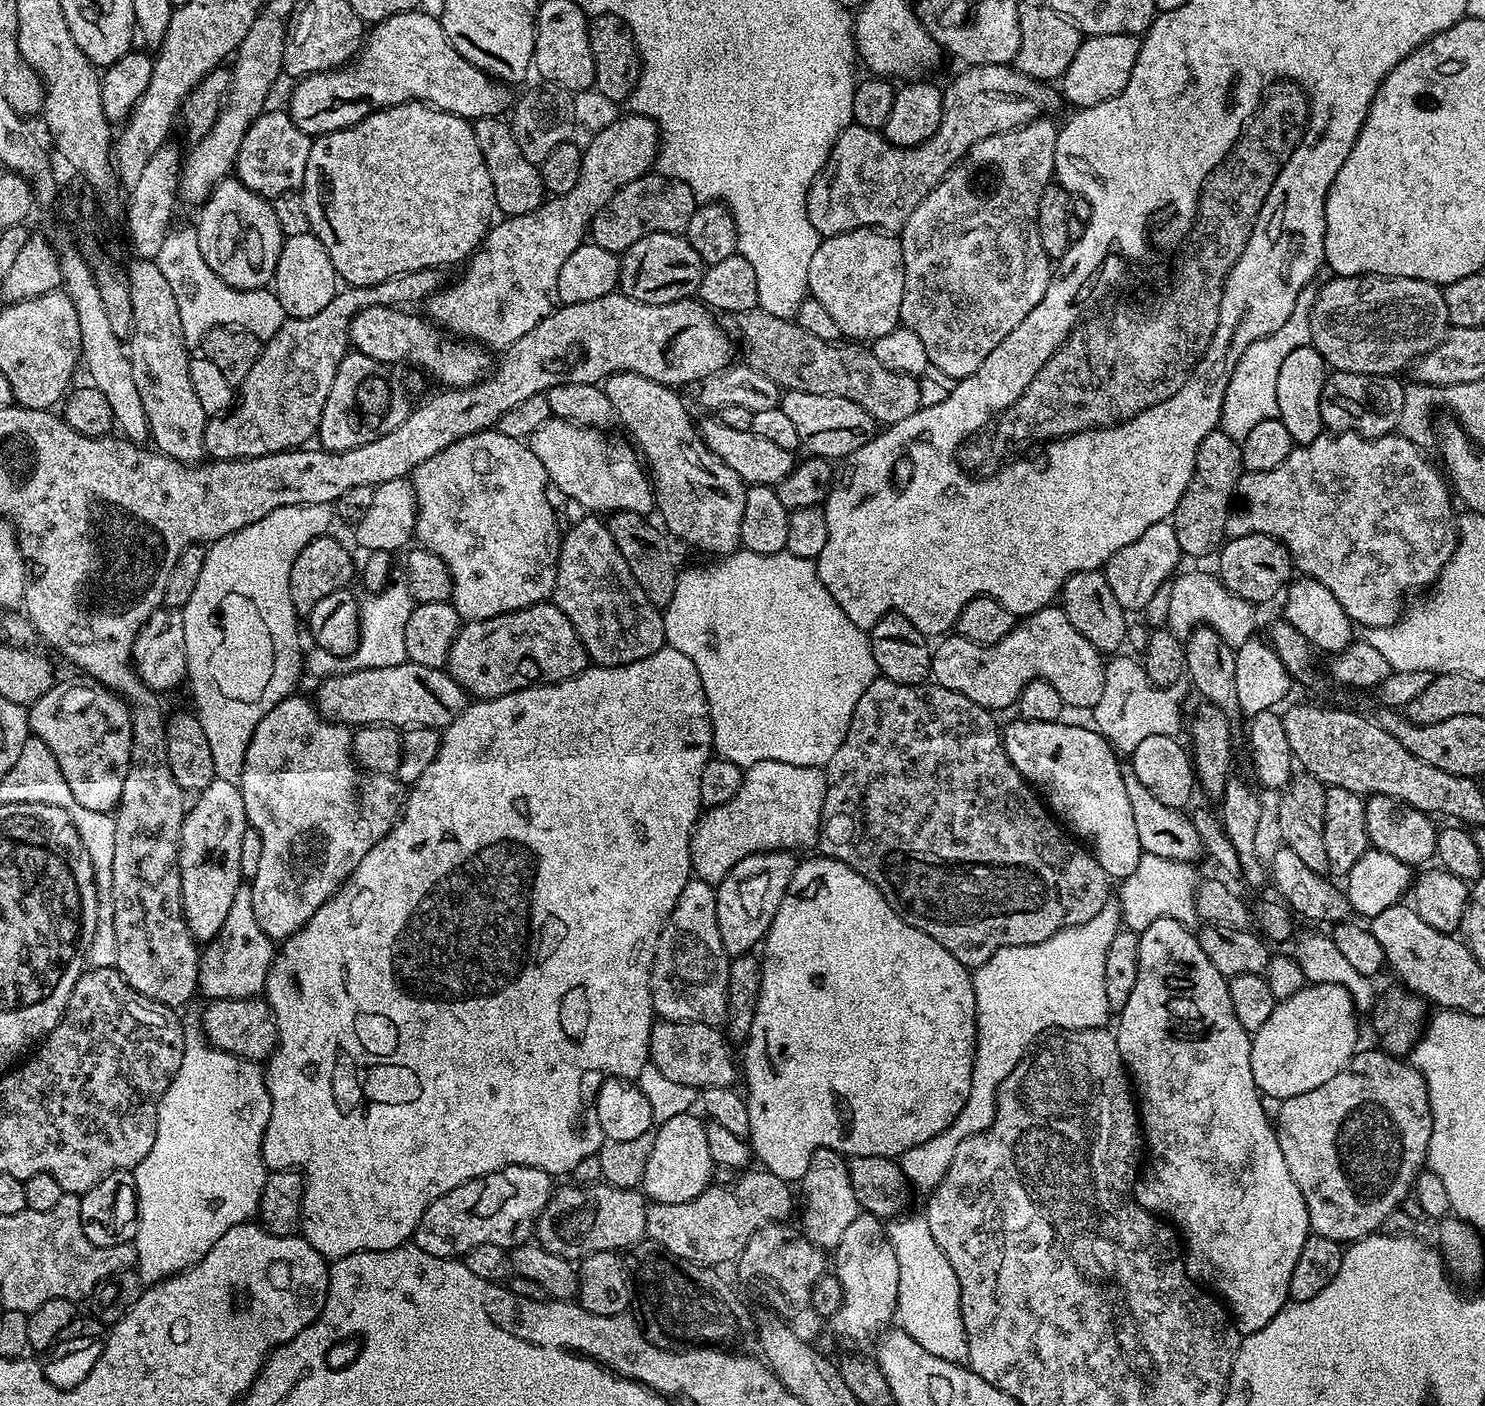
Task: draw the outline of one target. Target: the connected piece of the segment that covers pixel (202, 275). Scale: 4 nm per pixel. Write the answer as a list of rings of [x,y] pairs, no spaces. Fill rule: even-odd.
[[[195,229],[180,230],[167,233],[160,246],[154,263],[159,266],[159,272],[165,275],[174,300],[178,305],[178,318],[181,319],[184,343],[190,348],[197,347],[205,334],[210,330],[221,327],[235,327],[253,335],[256,330],[254,308],[244,302],[239,309],[232,309],[232,299],[237,299],[235,289],[226,287],[205,262],[198,247]]]

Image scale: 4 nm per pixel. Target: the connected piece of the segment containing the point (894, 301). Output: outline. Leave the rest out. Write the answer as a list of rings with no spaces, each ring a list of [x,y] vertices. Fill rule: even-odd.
[[[856,228],[825,237],[810,260],[807,278],[811,297],[829,311],[843,337],[874,342],[899,325],[905,266],[895,235],[879,229]]]

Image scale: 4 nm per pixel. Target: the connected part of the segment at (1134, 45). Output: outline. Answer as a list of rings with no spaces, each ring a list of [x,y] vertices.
[[[1125,32],[1105,36],[1088,36],[1081,43],[1074,62],[1064,71],[1062,85],[1064,84],[1065,94],[1082,110],[1093,108],[1096,104],[1117,96],[1132,76],[1141,43],[1139,35],[1128,36]]]

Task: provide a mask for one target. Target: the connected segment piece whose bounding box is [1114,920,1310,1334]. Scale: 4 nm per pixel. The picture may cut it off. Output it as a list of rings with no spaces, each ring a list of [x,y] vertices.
[[[1156,920],[1146,931],[1139,933],[1138,982],[1134,982],[1134,990],[1126,1006],[1119,1012],[1117,1020],[1120,1021],[1114,1027],[1116,1045],[1138,1097],[1138,1115],[1142,1136],[1146,1141],[1146,1163],[1139,1173],[1134,1191],[1136,1200],[1147,1212],[1163,1218],[1182,1237],[1184,1268],[1188,1271],[1188,1278],[1215,1293],[1226,1305],[1238,1331],[1247,1334],[1262,1330],[1262,1326],[1266,1326],[1266,1322],[1270,1322],[1270,1318],[1274,1318],[1274,1314],[1278,1314],[1278,1310],[1289,1303],[1290,1274],[1294,1274],[1294,1262],[1298,1262],[1298,1254],[1302,1254],[1302,1246],[1310,1235],[1308,1211],[1302,1190],[1298,1190],[1294,1178],[1290,1178],[1286,1158],[1282,1158],[1282,1146],[1278,1146],[1273,1121],[1268,1120],[1263,1113],[1254,1074],[1250,1070],[1252,1037],[1234,1014],[1228,980],[1218,970],[1214,970],[1214,962],[1206,958],[1199,939],[1188,932],[1191,931],[1177,920]]]

